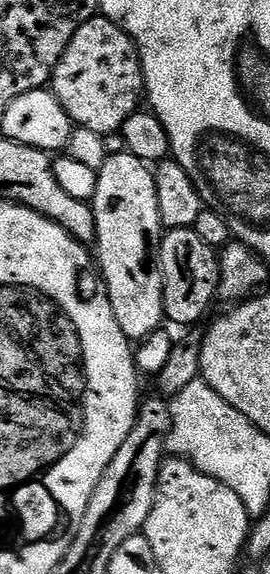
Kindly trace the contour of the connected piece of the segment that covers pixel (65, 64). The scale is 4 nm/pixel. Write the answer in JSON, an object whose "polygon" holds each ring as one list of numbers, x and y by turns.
{"polygon":[[102,16,91,18,77,28,73,40,65,48,57,68,51,73,49,89,76,127,104,136,120,133,125,122,140,109,139,101,142,103,145,98,143,69,134,40,116,22]]}

